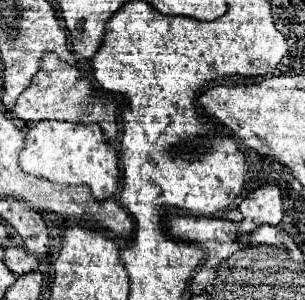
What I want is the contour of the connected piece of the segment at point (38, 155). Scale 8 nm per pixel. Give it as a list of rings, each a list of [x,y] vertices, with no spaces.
[[[42,120],[24,134],[24,150],[20,152],[20,168],[32,176],[54,180],[60,184],[88,184],[96,200],[112,196],[118,188],[118,154],[106,142],[98,124],[72,124]]]

